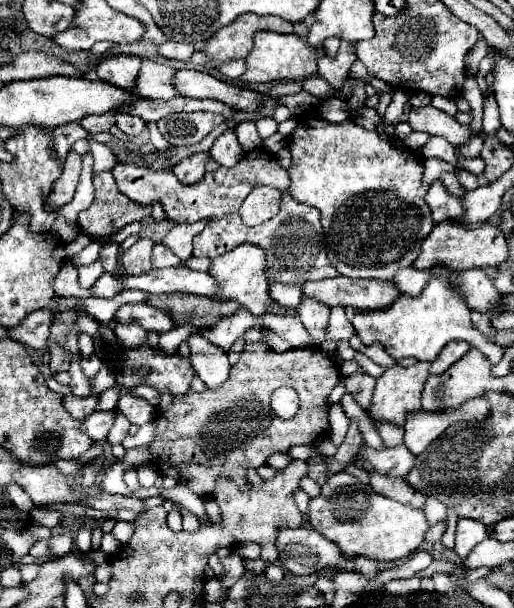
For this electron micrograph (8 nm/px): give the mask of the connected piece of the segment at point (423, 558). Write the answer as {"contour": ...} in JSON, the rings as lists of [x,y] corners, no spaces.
{"contour":[[[416,552],[416,556],[410,556],[406,562],[402,562],[400,566],[392,568],[392,570],[384,570],[378,572],[378,582],[390,582],[394,578],[412,578],[418,572],[422,572],[424,568],[428,568],[428,564],[432,562],[432,556],[428,552]]]}

